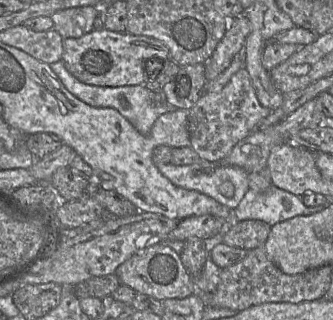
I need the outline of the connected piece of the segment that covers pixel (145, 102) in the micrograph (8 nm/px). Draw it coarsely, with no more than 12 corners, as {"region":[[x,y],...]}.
{"region":[[63,60],[50,67],[66,89],[93,107],[116,109],[140,134],[177,109],[151,101],[145,84],[83,83]]}

